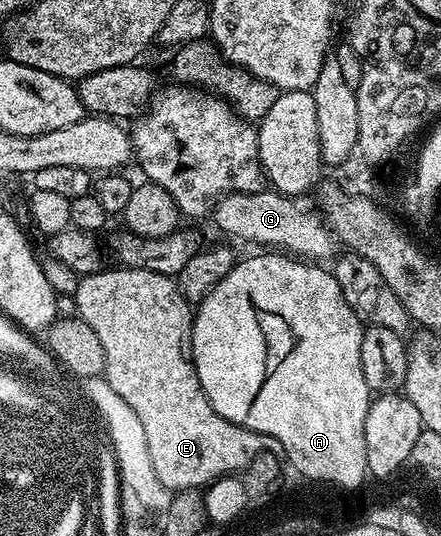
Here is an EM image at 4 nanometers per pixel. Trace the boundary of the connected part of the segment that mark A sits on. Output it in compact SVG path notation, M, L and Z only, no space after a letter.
M262 251L259 257L245 257L216 283L216 287L197 306L194 315L194 328L190 330L190 351L196 367L196 375L200 379L200 387L204 395L212 403L212 407L224 419L242 425L253 433L263 433L273 437L275 442L290 449L290 456L304 466L307 471L313 471L314 483L330 482L336 484L338 479L354 485L354 481L362 474L362 425L370 410L372 394L364 379L364 371L360 363L360 343L362 342L363 322L348 307L340 287L336 283L333 272L329 268L321 269L321 264L307 263L278 251Z

